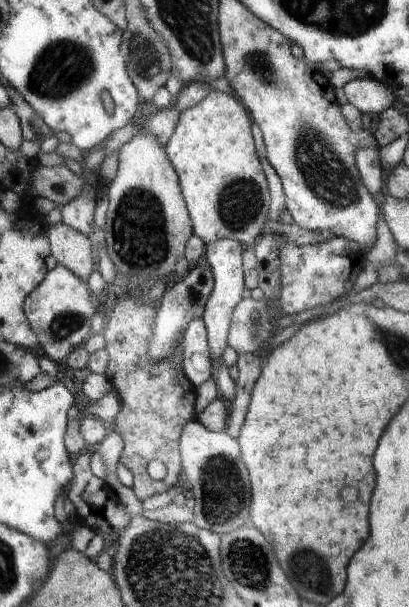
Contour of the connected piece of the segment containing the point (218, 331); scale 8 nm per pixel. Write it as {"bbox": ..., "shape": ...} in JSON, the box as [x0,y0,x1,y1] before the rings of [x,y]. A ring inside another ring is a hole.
{"bbox":[204,239,244,364],"shape":[[[224,239],[207,246],[206,258],[214,274],[215,288],[206,306],[204,314],[204,324],[208,332],[208,342],[210,342],[210,352],[212,359],[218,364],[222,359],[224,350],[229,346],[229,331],[233,323],[233,315],[244,301],[244,250],[236,240]]]}

